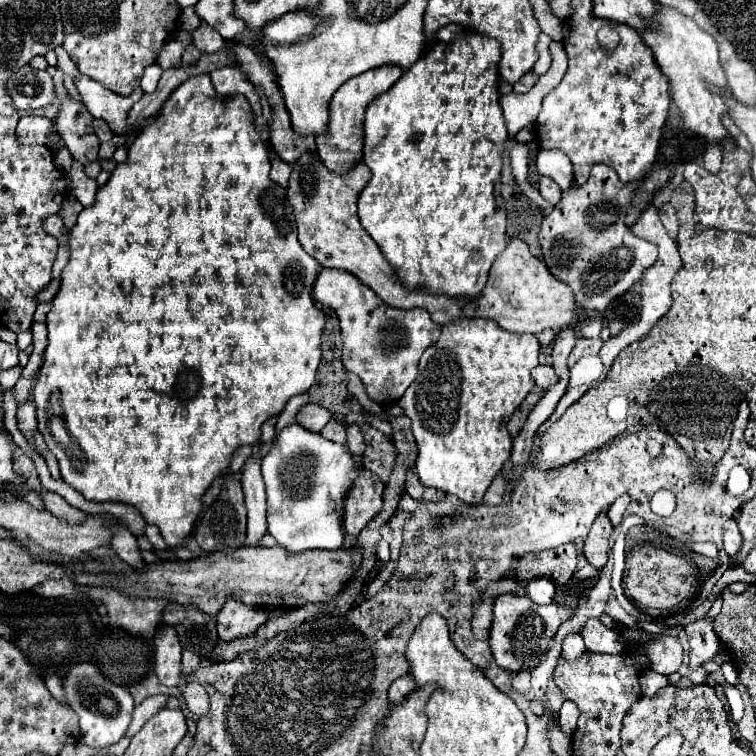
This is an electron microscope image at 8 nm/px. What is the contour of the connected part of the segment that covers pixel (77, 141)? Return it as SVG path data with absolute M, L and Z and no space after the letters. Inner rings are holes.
M66 97L58 107L56 115L58 133L68 151L72 153L72 157L84 165L98 159L100 141L94 135L92 121L94 117L90 117L86 107L72 97Z

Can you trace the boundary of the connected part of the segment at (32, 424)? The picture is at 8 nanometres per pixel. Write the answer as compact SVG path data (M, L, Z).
M32 397L18 409L16 419L18 419L18 429L30 441L32 435L34 435L34 431L36 431L36 407L34 407Z

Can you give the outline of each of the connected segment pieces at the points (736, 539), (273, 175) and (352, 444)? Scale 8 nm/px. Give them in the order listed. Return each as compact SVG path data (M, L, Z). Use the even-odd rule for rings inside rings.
M728 519L724 525L724 549L730 557L734 557L736 551L740 549L740 545L742 545L742 537L740 537L738 525L734 519Z
M274 153L274 161L272 161L272 171L270 171L270 179L274 179L280 187L288 185L288 177L290 177L292 165L288 165L286 161L282 161L276 153Z
M348 427L348 449L354 453L354 457L360 457L364 453L364 439L358 427Z

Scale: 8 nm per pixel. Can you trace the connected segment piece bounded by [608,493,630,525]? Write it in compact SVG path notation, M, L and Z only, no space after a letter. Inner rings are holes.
M628 493L620 495L620 497L612 503L612 507L608 509L608 517L610 517L612 525L618 525L618 523L622 521L622 515L624 515L624 511L626 511L628 503L630 503L630 495L628 495Z

